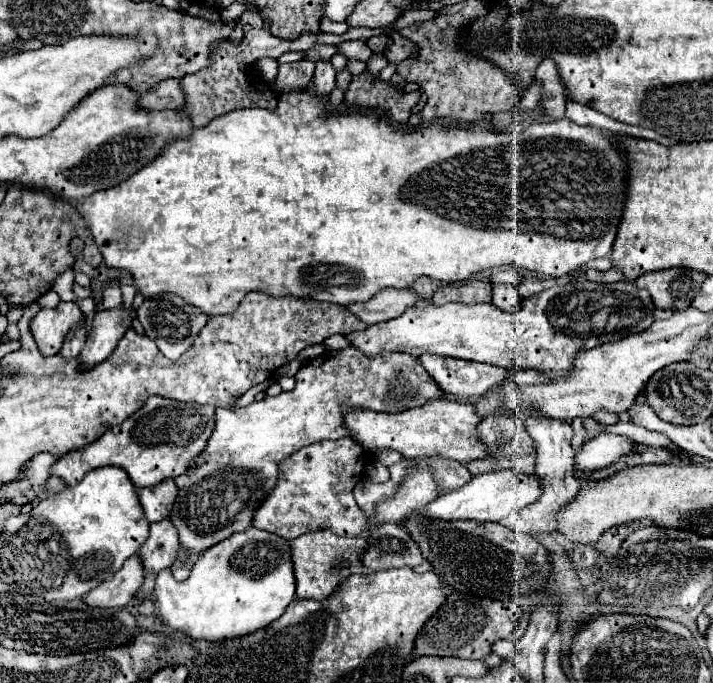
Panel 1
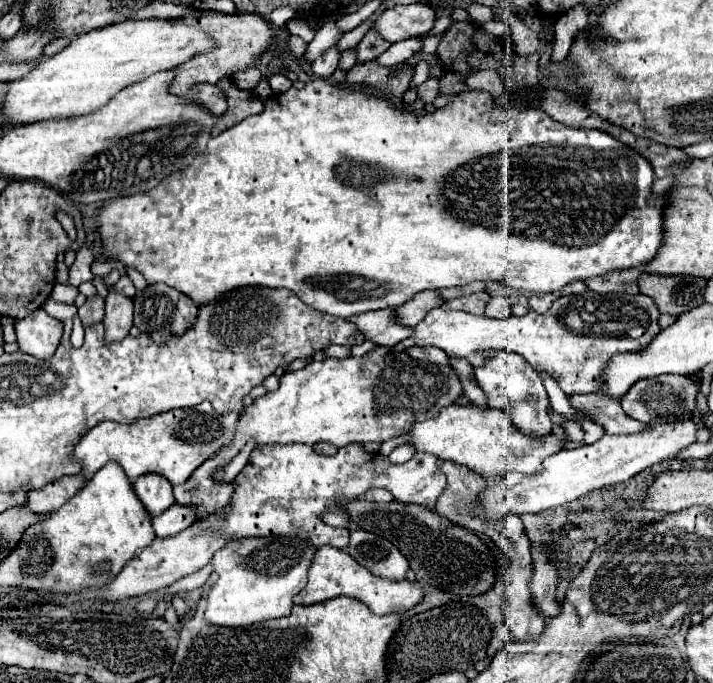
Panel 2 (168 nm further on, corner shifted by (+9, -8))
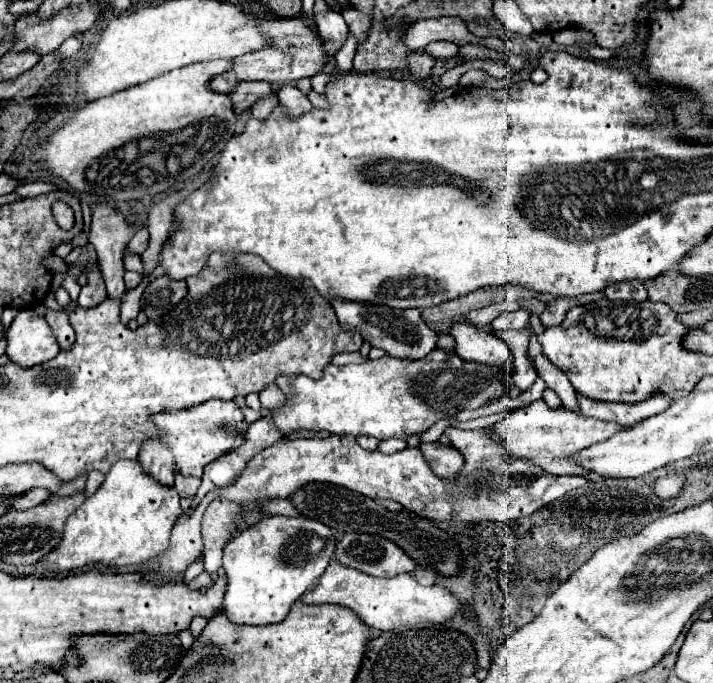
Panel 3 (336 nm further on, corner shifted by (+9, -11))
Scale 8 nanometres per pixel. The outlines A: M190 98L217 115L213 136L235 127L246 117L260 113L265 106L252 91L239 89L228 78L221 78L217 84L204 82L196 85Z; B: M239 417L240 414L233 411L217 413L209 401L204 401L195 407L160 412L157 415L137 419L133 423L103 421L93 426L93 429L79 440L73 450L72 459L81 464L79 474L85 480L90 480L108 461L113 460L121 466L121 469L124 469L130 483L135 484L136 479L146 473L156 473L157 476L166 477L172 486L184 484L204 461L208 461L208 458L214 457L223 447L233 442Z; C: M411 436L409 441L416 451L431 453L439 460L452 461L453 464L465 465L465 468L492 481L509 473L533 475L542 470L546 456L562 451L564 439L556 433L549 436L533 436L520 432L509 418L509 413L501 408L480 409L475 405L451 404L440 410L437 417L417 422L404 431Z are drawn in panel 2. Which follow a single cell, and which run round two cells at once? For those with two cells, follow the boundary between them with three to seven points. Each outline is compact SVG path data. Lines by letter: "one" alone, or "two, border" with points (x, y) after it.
A: two, border (217, 83), (223, 91), (227, 102), (225, 111), (217, 116)
B: one
C: one

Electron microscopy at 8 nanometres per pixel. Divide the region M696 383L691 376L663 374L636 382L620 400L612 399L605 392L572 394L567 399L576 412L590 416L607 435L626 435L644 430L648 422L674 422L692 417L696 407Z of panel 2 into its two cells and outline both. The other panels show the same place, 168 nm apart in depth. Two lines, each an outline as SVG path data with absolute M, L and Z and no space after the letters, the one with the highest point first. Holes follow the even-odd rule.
M663 374L636 382L623 397L620 397L619 405L628 417L644 424L652 421L674 422L693 418L692 411L697 402L696 395L696 383L691 376Z
M605 392L574 393L567 399L576 412L590 416L590 420L603 427L607 435L626 435L644 430L644 423L628 417L619 400L612 399Z

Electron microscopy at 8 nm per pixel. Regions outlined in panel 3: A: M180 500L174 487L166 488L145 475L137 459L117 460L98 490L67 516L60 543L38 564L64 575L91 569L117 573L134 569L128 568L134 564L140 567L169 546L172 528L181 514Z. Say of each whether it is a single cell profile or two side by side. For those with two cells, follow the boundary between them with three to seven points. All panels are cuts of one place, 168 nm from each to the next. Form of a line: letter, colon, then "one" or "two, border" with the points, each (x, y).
A: one

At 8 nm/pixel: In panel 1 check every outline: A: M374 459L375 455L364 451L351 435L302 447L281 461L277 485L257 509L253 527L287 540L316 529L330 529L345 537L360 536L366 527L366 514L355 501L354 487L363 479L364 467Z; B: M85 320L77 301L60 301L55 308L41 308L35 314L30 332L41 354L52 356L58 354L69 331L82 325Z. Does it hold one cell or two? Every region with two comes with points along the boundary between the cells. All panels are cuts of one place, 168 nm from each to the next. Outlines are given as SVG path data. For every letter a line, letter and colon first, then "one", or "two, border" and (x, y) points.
A: one
B: one

